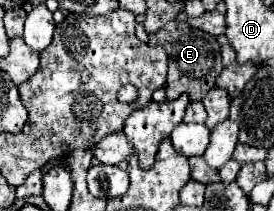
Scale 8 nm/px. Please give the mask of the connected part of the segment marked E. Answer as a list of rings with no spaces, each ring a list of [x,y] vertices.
[[[172,20],[162,30],[150,36],[148,46],[162,46],[168,54],[168,80],[166,80],[166,100],[176,100],[180,94],[188,94],[192,102],[202,100],[208,90],[214,88],[218,74],[222,72],[220,44],[214,36],[194,30],[184,20]]]

